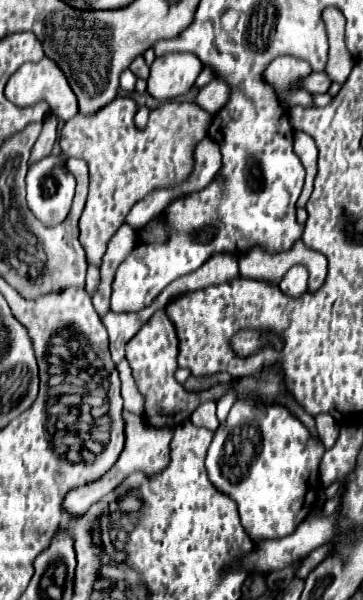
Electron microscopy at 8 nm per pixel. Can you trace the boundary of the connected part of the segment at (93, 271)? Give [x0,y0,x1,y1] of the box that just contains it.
[86,264,100,294]

